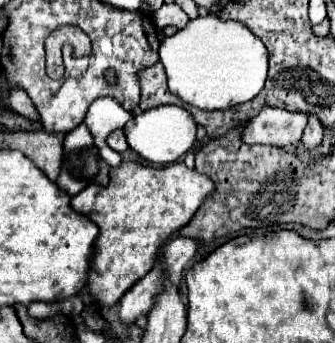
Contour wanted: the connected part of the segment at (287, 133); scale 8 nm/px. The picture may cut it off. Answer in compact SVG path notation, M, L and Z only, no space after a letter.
M264 107L254 119L246 123L242 131L242 141L246 145L276 145L282 149L296 147L308 125L306 113L290 113L286 109Z

